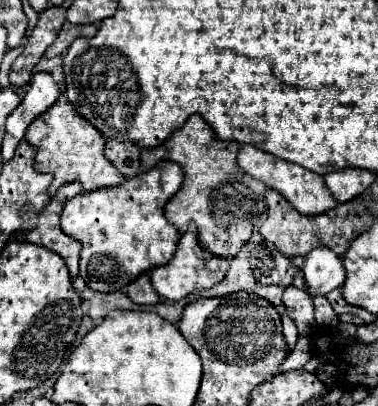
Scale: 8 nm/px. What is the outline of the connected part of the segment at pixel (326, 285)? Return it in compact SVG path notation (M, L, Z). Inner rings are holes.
M319 246L315 250L311 250L307 254L307 262L303 264L303 274L305 274L305 282L307 282L307 292L309 294L329 294L335 288L341 288L345 282L345 266L343 260L327 246Z

